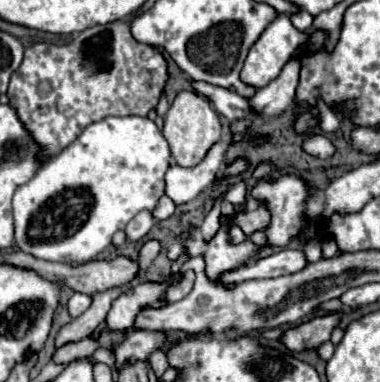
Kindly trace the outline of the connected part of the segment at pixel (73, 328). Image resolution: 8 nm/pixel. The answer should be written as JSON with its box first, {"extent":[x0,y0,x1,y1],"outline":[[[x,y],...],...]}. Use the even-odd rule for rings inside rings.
{"extent":[55,289,121,349],"outline":[[[111,289],[111,291],[103,291],[99,295],[93,295],[93,303],[91,307],[77,319],[73,319],[71,323],[67,323],[65,327],[59,329],[57,337],[55,337],[55,349],[61,349],[67,343],[77,343],[85,337],[89,337],[105,319],[107,315],[107,307],[111,307],[111,299],[115,299],[115,295],[119,295],[121,289]]]}

